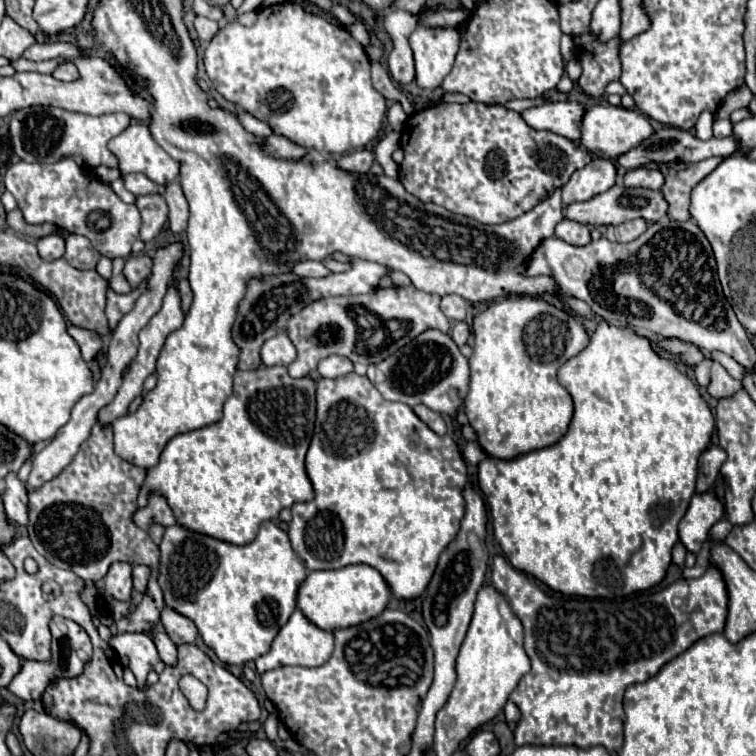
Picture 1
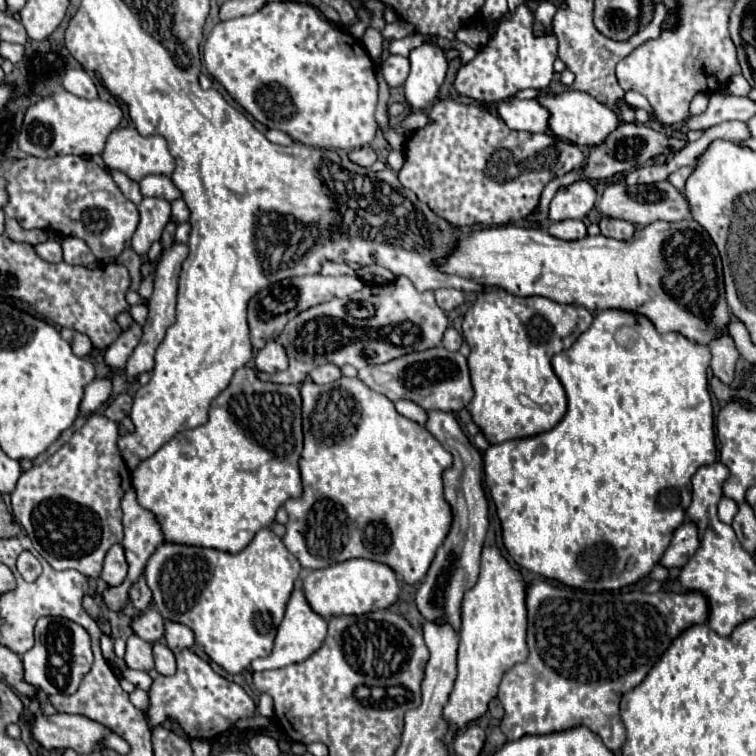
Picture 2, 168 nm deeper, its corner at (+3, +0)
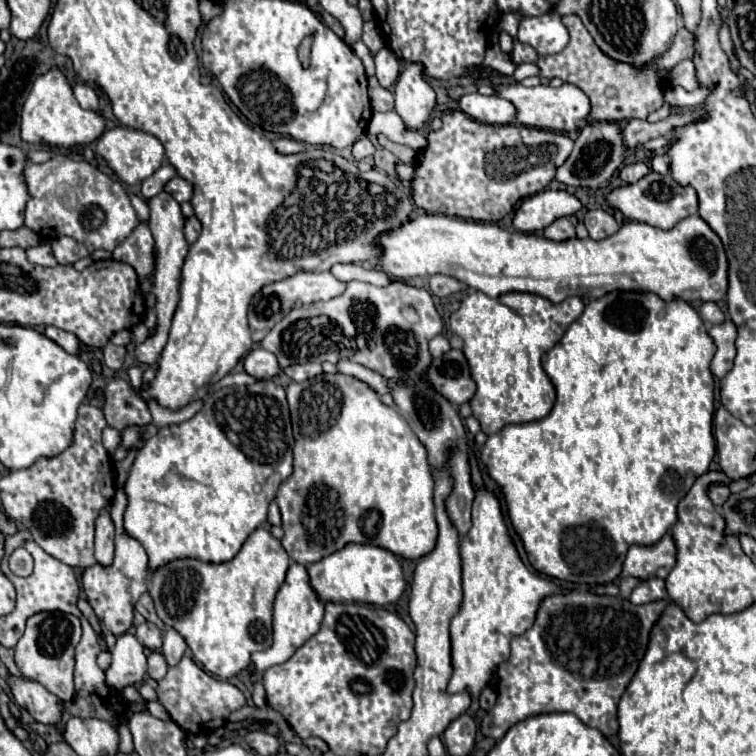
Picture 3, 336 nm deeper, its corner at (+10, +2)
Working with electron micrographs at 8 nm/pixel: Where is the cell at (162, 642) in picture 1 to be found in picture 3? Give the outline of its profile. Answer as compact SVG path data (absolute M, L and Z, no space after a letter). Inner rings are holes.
M160 651L148 655L148 675L152 679L156 679L156 681L162 679L166 675L166 669L168 669L168 663Z

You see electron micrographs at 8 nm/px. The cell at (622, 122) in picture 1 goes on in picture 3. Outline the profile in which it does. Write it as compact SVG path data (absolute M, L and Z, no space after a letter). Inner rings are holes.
M510 83L510 85L498 85L496 95L512 101L516 105L516 121L522 125L530 125L536 129L546 131L560 131L560 133L576 133L588 123L590 113L590 101L588 95L570 83L564 83L562 87L554 89L550 85L538 85L538 87L524 87L522 83Z

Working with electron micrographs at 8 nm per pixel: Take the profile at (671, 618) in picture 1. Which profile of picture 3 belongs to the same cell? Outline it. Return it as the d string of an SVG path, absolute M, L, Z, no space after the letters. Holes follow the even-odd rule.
M570 591L570 593L554 593L554 595L548 595L542 599L540 607L538 607L538 613L536 613L536 619L534 619L534 625L518 639L512 641L512 655L508 661L500 663L498 665L498 701L494 705L494 709L488 711L488 715L484 717L482 721L482 733L488 735L488 737L494 737L494 739L502 739L504 733L516 725L518 721L524 721L528 717L534 717L534 715L542 715L542 713L574 713L584 725L588 727L594 727L598 729L606 739L612 739L616 737L618 733L618 721L616 721L616 705L620 701L620 695L624 693L626 685L630 683L630 679L634 677L646 649L648 649L648 637L650 637L650 631L652 631L652 625L660 619L660 613L664 613L664 605L668 605L668 601L660 599L660 601L652 601L648 605L632 605L628 599L622 599L622 597L608 597L608 595L596 595L596 593L590 593L590 591Z

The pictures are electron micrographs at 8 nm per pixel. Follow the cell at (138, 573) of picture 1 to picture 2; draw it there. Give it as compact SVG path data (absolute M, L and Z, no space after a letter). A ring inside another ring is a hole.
M143 575L139 577L139 581L135 583L135 587L131 589L131 603L139 609L139 611L145 611L151 603L153 603L153 595L151 595L151 589L147 587Z

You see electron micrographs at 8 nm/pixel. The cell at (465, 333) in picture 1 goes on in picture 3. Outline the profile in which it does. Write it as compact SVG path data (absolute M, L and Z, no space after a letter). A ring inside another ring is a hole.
M436 335L432 341L430 341L430 353L432 357L442 357L444 353L448 353L452 347L450 347L450 341L444 337L444 335Z

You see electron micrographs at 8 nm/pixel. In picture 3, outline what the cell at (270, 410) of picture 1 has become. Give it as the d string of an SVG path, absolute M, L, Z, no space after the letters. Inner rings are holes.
M258 381L248 387L220 387L204 399L202 409L192 419L182 421L180 425L168 425L168 427L158 429L158 433L150 437L146 445L138 451L132 463L132 469L128 473L126 485L124 485L126 495L128 495L128 507L124 513L124 529L130 537L138 539L144 545L148 553L150 569L158 569L160 565L172 559L182 559L182 557L196 557L196 559L212 561L212 563L230 561L240 551L246 537L266 521L266 511L268 511L270 501L276 497L278 487L292 475L292 445L294 445L294 437L292 437L292 427L290 427L288 401L286 401L284 387L278 385L276 381Z

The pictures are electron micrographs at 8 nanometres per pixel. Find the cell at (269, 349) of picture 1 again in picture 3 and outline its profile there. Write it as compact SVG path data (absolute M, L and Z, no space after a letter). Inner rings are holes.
M256 347L246 355L244 369L246 369L246 373L250 373L252 377L258 377L258 379L272 379L280 373L276 355L266 351L264 347Z

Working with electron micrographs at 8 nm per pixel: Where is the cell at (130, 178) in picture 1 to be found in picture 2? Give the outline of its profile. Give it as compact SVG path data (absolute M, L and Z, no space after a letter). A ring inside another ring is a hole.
M147 175L139 181L143 197L161 197L167 201L175 201L181 197L181 191L173 185L171 177L167 175Z

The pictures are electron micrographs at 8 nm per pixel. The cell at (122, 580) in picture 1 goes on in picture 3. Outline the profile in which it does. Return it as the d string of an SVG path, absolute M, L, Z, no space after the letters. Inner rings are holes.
M102 511L96 519L96 561L110 565L114 557L114 525L108 511Z

